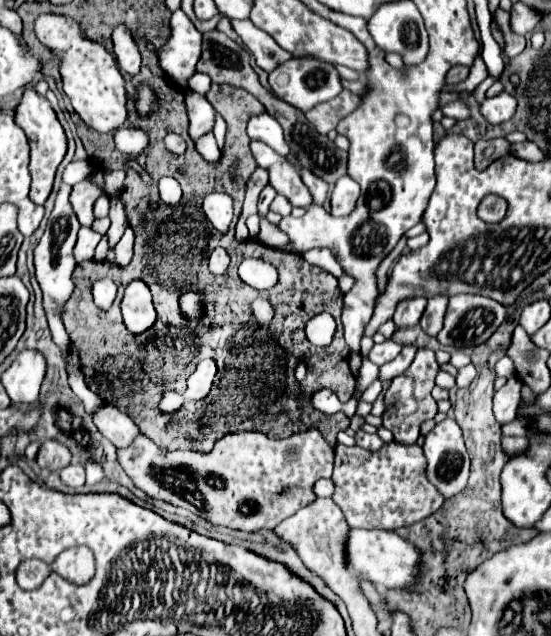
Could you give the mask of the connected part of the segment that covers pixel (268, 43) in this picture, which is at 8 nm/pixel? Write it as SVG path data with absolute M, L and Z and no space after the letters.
M232 20L234 30L238 32L238 36L242 38L244 46L252 52L252 56L256 58L256 64L266 70L272 72L276 66L280 66L284 60L290 60L292 54L282 50L274 38L270 38L268 34L264 34L260 28L252 26L250 20Z

